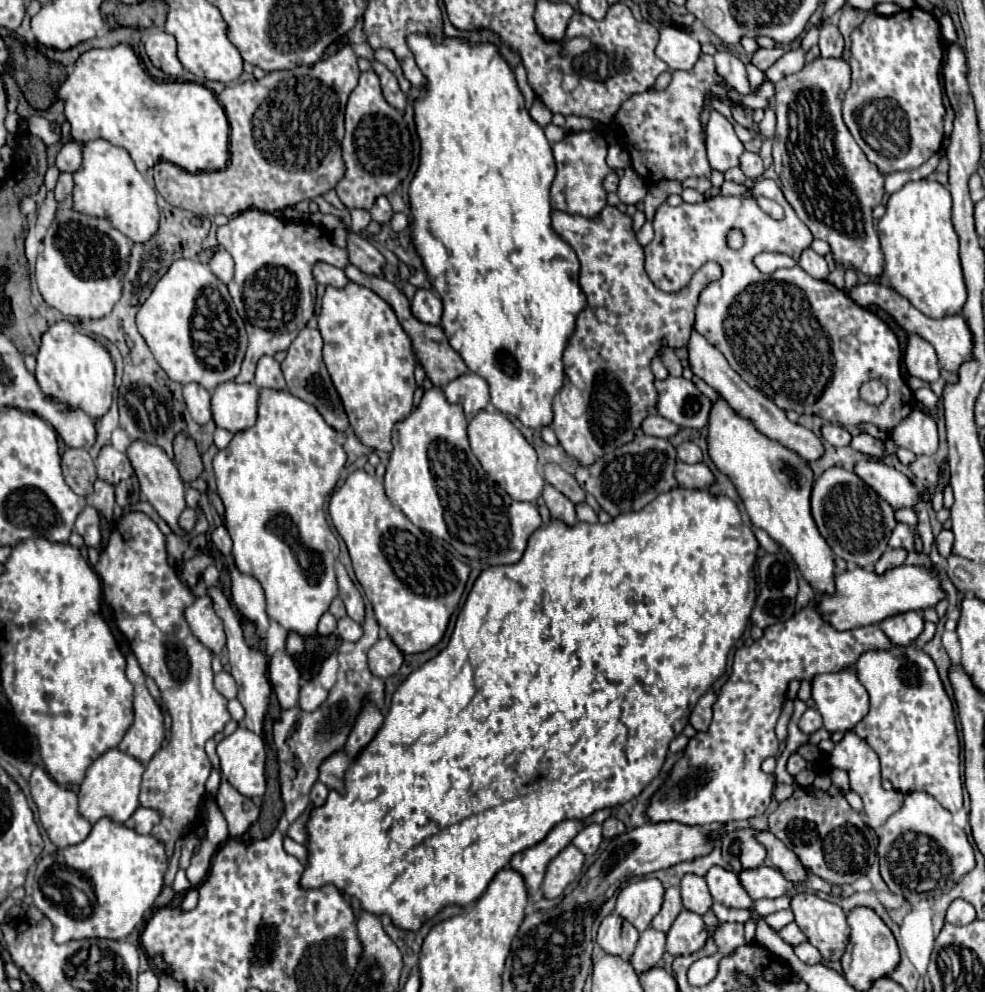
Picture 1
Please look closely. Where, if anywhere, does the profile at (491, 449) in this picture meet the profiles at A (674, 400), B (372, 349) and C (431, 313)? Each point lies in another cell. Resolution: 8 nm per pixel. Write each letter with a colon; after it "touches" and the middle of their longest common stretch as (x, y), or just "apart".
A: apart
B: apart
C: apart

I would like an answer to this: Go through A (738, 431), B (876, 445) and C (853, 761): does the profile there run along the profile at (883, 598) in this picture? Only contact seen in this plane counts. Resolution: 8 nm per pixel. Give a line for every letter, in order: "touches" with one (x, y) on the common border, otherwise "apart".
A: touches (835, 589)
B: apart
C: apart

